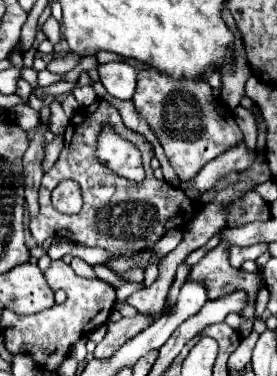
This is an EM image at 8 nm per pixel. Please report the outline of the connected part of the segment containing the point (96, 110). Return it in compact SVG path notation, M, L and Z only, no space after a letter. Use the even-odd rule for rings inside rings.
M96 100L92 106L80 108L64 134L64 150L60 160L54 164L52 170L48 170L42 176L42 186L40 186L40 210L38 216L30 220L30 232L36 238L38 244L42 244L50 236L66 238L70 242L78 242L84 246L98 246L106 248L114 254L132 254L142 248L152 248L166 232L180 228L188 224L188 220L194 216L196 208L194 204L186 198L182 190L170 190L170 184L160 182L154 178L150 160L154 158L152 144L142 136L132 132L130 128L124 126L120 112L106 100ZM102 122L110 122L112 128L136 144L138 150L142 150L142 160L144 160L144 170L146 178L142 182L130 182L126 178L120 178L118 174L110 172L108 168L100 166L100 162L94 156L98 134L102 130ZM70 178L80 184L84 206L76 216L60 214L52 202L50 202L50 192L54 190L54 180L64 180Z

